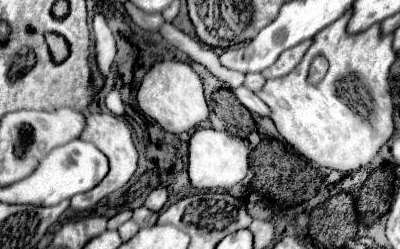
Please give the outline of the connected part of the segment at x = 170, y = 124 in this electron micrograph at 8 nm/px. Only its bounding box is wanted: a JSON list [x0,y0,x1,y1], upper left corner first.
[137,60,209,132]

